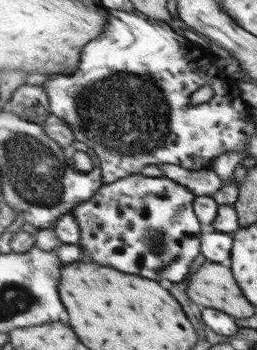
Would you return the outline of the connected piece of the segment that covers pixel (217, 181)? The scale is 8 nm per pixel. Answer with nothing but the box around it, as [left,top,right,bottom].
[159,163,226,196]

